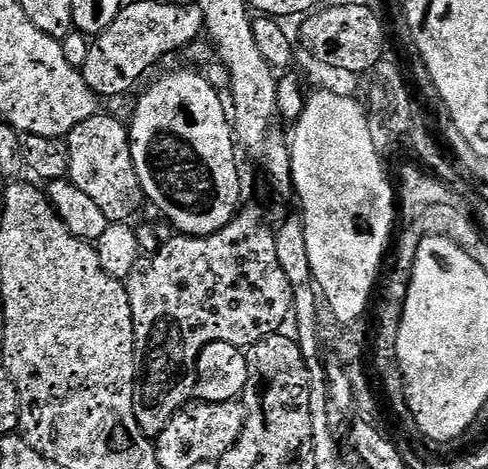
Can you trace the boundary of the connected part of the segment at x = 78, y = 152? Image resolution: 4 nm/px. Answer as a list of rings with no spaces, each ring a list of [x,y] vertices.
[[[97,114],[86,118],[66,139],[70,150],[70,170],[68,176],[82,194],[94,198],[98,210],[106,214],[110,222],[128,222],[145,203],[144,191],[138,174],[134,170],[132,157],[132,137],[127,123],[116,116]]]

